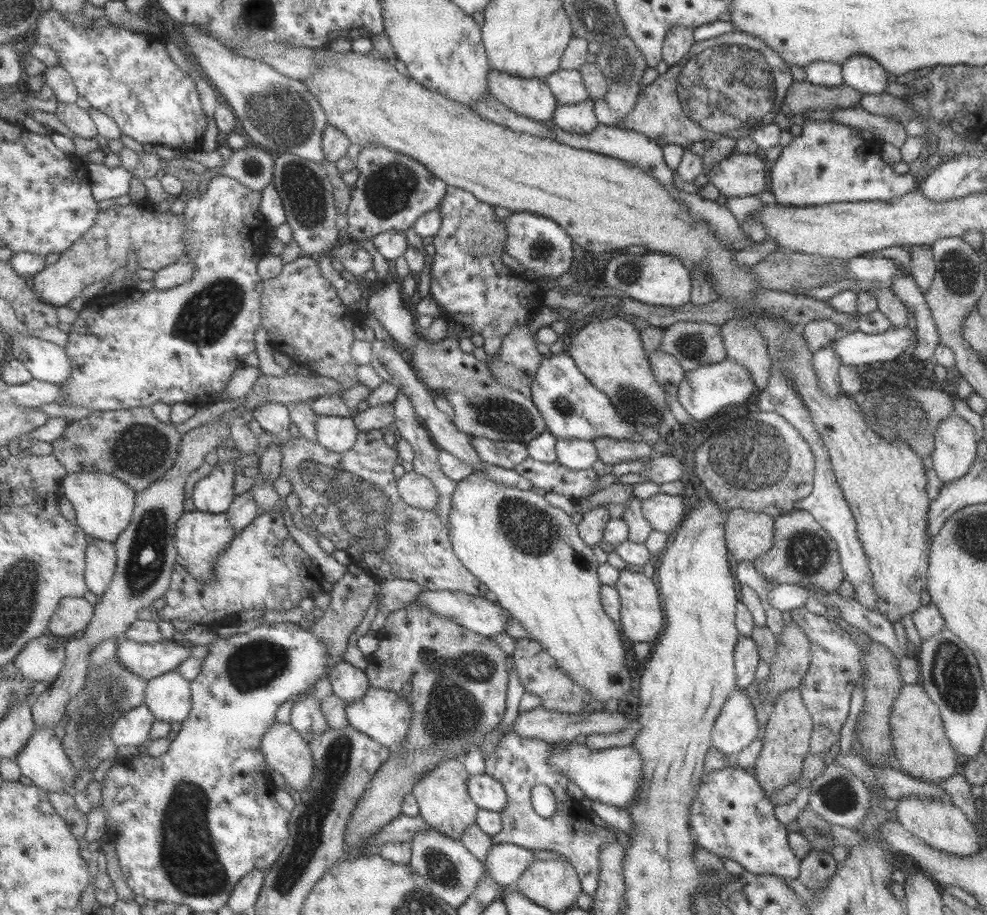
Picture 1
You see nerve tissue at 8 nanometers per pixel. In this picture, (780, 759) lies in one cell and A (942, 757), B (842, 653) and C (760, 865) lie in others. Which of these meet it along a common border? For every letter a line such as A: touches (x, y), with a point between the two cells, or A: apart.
A: apart
B: touches (809, 716)
C: touches (760, 787)

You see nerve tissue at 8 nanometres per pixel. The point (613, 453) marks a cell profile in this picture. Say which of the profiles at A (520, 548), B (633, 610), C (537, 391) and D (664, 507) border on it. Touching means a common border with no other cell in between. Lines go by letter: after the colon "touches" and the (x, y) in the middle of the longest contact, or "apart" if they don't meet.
A: apart
B: apart
C: touches (615, 438)
D: apart

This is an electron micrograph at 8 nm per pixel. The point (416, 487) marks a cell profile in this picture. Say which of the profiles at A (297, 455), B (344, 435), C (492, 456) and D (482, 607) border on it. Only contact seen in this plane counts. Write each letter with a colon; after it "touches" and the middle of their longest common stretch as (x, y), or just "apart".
A: touches (409, 503)
B: apart
C: apart
D: apart

